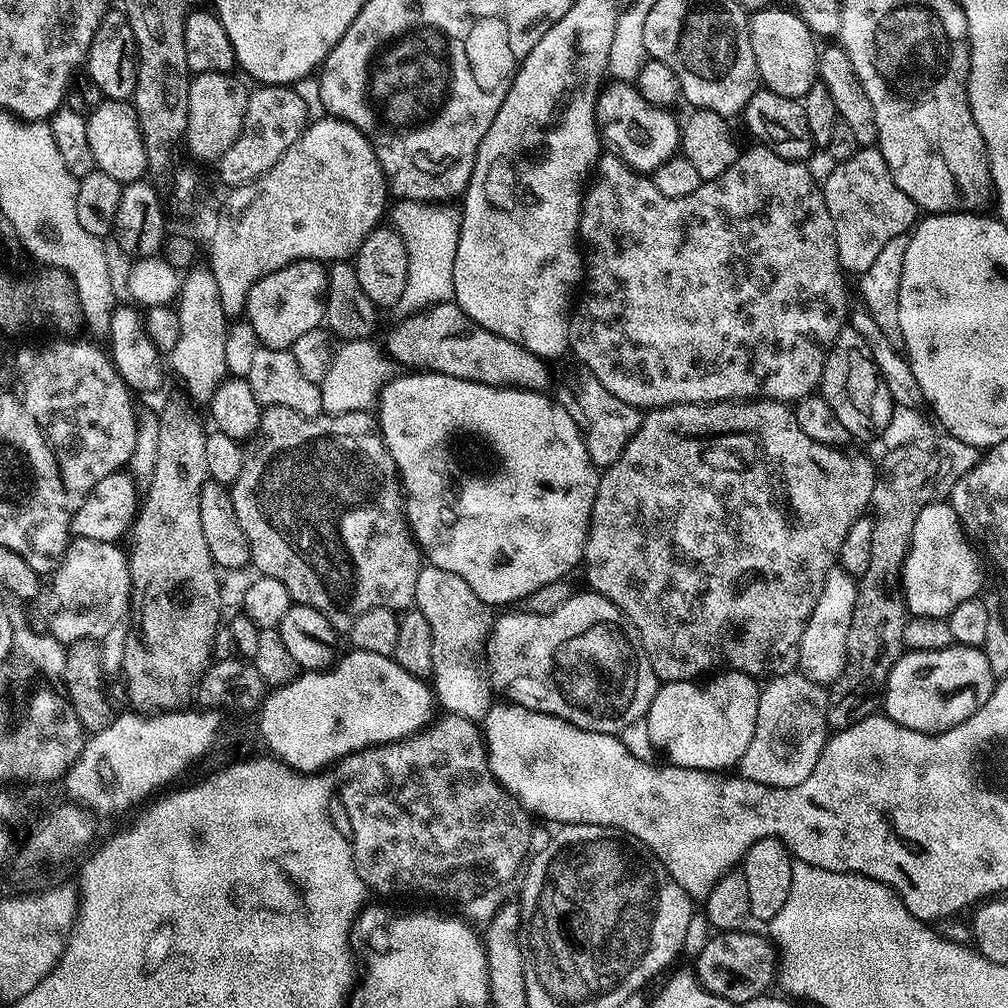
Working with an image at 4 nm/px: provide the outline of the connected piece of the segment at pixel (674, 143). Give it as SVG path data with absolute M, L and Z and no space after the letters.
M612 82L601 91L596 100L596 126L605 145L621 156L633 170L651 174L670 157L677 155L680 146L679 119L671 116L669 109L646 102L631 83Z

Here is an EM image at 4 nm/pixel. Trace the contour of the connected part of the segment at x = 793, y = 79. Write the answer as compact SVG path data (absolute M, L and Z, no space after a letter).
M765 6L755 9L748 21L750 26L750 47L754 50L754 62L758 66L758 74L763 87L774 94L782 94L786 98L800 100L818 81L818 40L802 22L802 18L787 7L771 8Z

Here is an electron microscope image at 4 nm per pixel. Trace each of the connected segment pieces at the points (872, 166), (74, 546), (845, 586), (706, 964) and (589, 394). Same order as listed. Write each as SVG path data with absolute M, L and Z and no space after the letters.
M861 147L852 158L837 163L833 168L833 172L825 180L822 180L826 210L830 210L830 218L834 218L840 267L844 269L845 273L859 274L870 270L874 258L878 258L878 253L885 248L886 242L890 242L890 238L898 238L911 233L918 220L918 209L916 203L906 193L898 190L879 147Z
M76 538L64 551L61 564L54 574L56 592L72 612L64 612L52 620L50 633L65 646L75 640L104 640L114 629L117 619L124 612L128 592L125 567L128 558L125 549L116 542L98 542L90 538Z
M840 566L831 568L822 586L822 598L818 598L818 606L814 606L806 622L806 630L802 630L798 668L815 684L825 686L835 684L846 666L846 634L850 634L850 618L854 614L856 585L857 581L851 573L845 572Z
M737 930L734 932L717 931L715 934L709 935L706 946L695 957L696 968L694 967L694 975L700 981L701 986L710 994L714 994L718 998L726 998L730 1002L741 1004L747 1000L753 1000L759 996L765 995L769 991L768 988L772 983L777 983L778 968L776 972L776 952L778 956L778 948L775 943L767 935L759 936L756 932L748 932L749 930Z
M590 374L583 375L562 381L554 396L564 407L566 414L574 418L592 463L597 469L603 470L622 458L622 450L626 450L630 438L634 438L634 434L640 429L642 412L641 409L622 402L622 398L614 398L614 394L610 394L610 390L606 390L606 386L598 382L598 378Z

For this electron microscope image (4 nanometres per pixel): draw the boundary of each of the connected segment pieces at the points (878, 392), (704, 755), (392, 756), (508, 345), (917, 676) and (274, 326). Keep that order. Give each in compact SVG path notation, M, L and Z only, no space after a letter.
M851 326L844 327L832 344L824 363L818 392L826 398L826 402L830 402L834 414L838 414L842 426L846 426L853 441L879 441L883 437L886 426L890 423L894 403L886 382L880 377L878 366L871 358L866 340Z
M724 670L716 675L708 678L713 680L670 680L657 687L646 713L646 723L653 749L661 748L668 755L669 765L728 770L731 764L739 765L742 754L746 754L758 722L761 685L757 677L744 672Z
M444 714L441 717L438 724L433 723L427 730L406 740L375 748L364 748L361 752L351 752L334 768L334 776L338 781L338 799L342 802L342 806L346 806L346 814L350 817L352 827L350 843L354 866L358 870L358 878L362 878L364 885L371 891L373 888L374 891L381 892L384 896L390 895L391 892L417 892L420 896L445 896L448 900L472 900L475 896L480 896L483 892L488 892L491 888L496 888L499 884L514 879L516 871L518 871L518 876L532 852L534 825L531 822L533 823L533 821L530 819L529 813L520 807L520 801L509 795L506 789L493 778L492 772L488 768L488 755L477 721L451 714Z
M455 302L433 304L403 318L388 332L388 352L408 367L405 369L437 372L479 384L547 389L549 365L545 361L506 338L480 328Z
M953 642L940 650L905 651L894 662L884 683L882 712L915 732L945 732L966 722L974 710L983 706L997 679L983 648Z
M295 260L280 270L267 272L248 295L246 321L266 348L289 349L302 334L324 324L324 298L328 294L328 273L318 260Z

